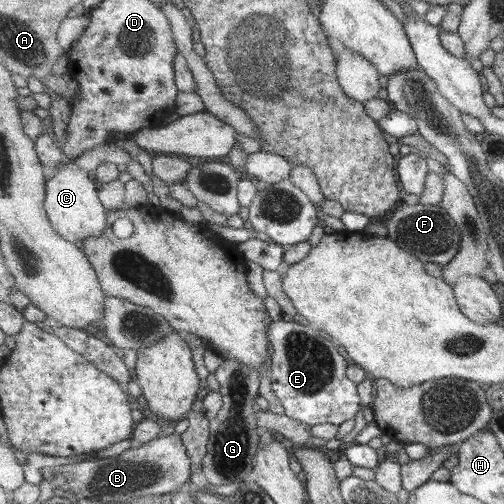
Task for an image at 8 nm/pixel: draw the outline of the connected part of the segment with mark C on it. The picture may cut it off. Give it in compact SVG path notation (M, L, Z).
M65 160L63 167L47 181L46 210L53 228L61 237L73 243L84 242L87 237L99 237L109 226L105 205L100 200L100 185L93 174L87 173L73 160Z

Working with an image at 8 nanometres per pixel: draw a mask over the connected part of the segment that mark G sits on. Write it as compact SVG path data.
M224 359L223 364L214 374L220 384L219 392L223 398L223 405L217 416L210 420L210 435L207 442L207 453L202 459L202 470L210 485L221 486L221 484L231 484L231 482L239 483L253 477L255 455L261 446L259 440L261 431L257 424L257 416L255 416L255 410L257 410L255 398L259 396L259 373L239 359Z

